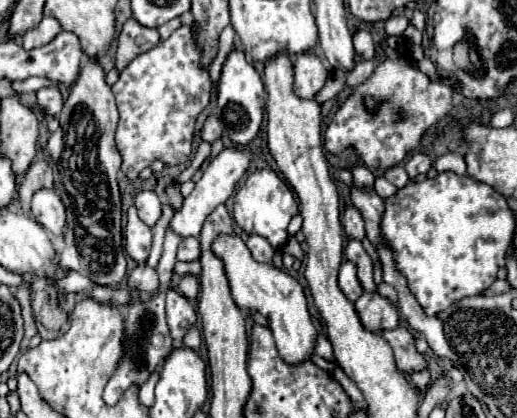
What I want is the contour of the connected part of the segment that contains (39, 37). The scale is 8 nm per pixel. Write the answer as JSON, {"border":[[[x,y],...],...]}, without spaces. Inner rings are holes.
{"border":[[[43,17],[43,21],[23,37],[23,47],[25,49],[43,47],[49,41],[53,41],[61,31],[63,31],[61,23],[55,17]]]}

